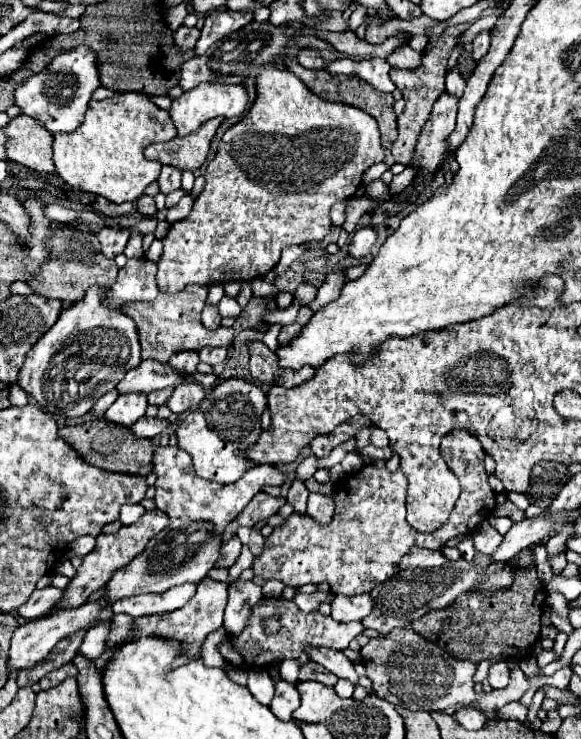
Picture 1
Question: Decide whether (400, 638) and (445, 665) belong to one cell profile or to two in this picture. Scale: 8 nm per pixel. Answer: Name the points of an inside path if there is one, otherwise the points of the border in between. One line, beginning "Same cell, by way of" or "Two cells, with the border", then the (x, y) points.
Same cell, by way of (421, 658)

